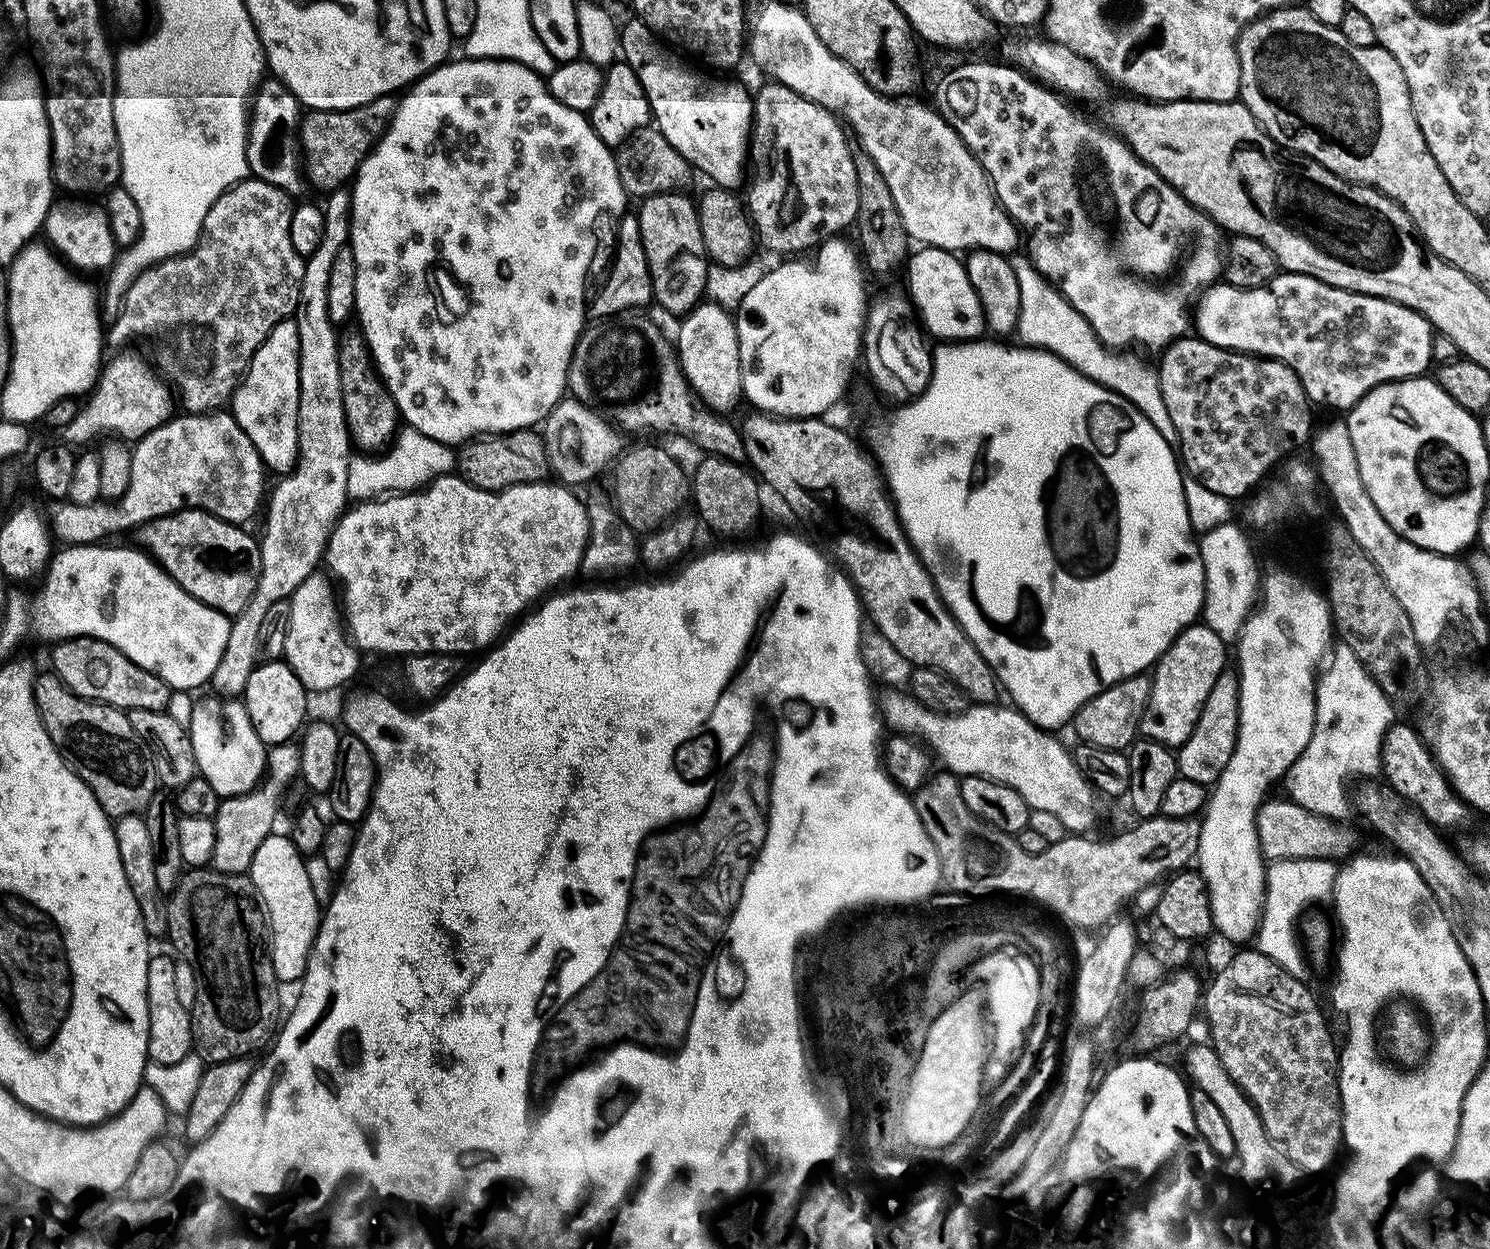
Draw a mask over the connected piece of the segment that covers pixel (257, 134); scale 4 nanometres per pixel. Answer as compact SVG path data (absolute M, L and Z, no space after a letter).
M275 78L261 79L251 101L248 118L248 171L257 180L281 188L296 198L306 180L302 175L302 149L298 129L302 119L302 105L284 83Z

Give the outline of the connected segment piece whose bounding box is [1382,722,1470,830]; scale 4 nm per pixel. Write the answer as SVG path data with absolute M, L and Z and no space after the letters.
M1400 722L1393 723L1384 736L1384 755L1382 768L1388 777L1387 783L1402 798L1410 801L1417 810L1428 819L1429 824L1437 829L1456 828L1470 815L1470 809L1448 782L1447 776L1440 770L1440 765L1432 759L1423 740L1415 727L1407 728Z

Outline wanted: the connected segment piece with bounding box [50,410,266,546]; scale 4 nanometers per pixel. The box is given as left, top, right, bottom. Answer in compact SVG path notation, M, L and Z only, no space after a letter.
M217 410L207 414L173 415L165 424L135 441L131 454L130 486L119 500L94 504L56 502L51 505L50 531L61 545L100 544L107 541L104 539L114 535L115 532L124 532L127 528L139 529L142 524L148 524L160 516L183 508L200 508L203 512L209 512L226 522L241 526L247 525L247 520L259 508L261 511L262 501L266 496L264 461L260 459L254 442L246 438L242 426L238 426L238 422L232 417L231 411Z

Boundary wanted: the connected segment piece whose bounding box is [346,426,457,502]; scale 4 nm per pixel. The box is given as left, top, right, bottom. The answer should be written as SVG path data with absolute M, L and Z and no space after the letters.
M401 427L390 447L379 455L356 454L349 459L346 474L349 501L376 500L381 494L399 494L415 490L437 476L451 473L456 466L456 457L457 453L449 445L426 438L413 428Z

